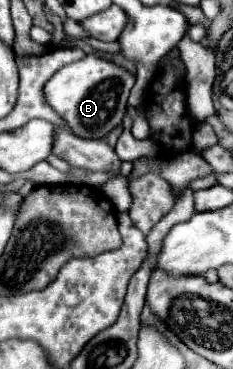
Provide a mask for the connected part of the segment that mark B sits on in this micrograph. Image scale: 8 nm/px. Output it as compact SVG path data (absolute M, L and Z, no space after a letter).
M88 53L82 61L74 61L56 71L50 83L46 83L44 95L46 103L66 119L66 125L74 135L84 139L104 139L122 123L134 79L136 77L124 67Z

